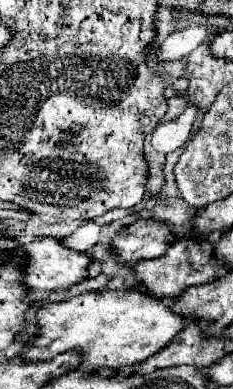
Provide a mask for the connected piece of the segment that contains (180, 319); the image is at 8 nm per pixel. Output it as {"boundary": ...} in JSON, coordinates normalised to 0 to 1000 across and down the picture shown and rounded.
{"boundary":[[[588,740],[356,751],[245,781],[193,781],[159,802],[159,817],[167,864],[124,884],[124,900],[99,910],[99,920],[124,931],[210,925],[279,900],[348,900],[348,946],[382,956],[442,946],[511,951],[528,941],[605,936],[708,895],[742,864],[794,843],[794,828],[811,828],[794,812],[708,787],[691,766],[614,756]]]}

